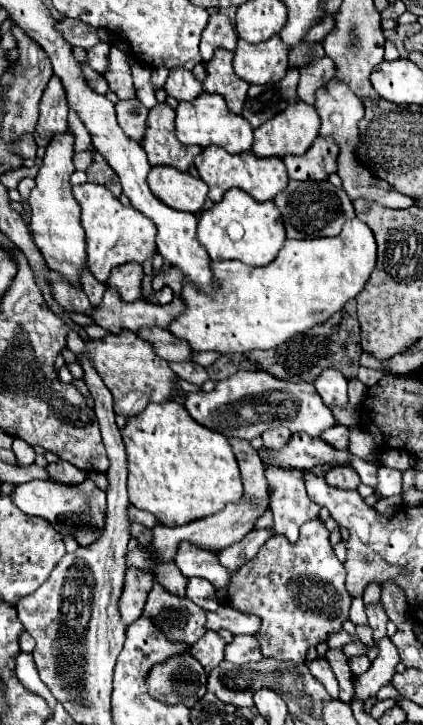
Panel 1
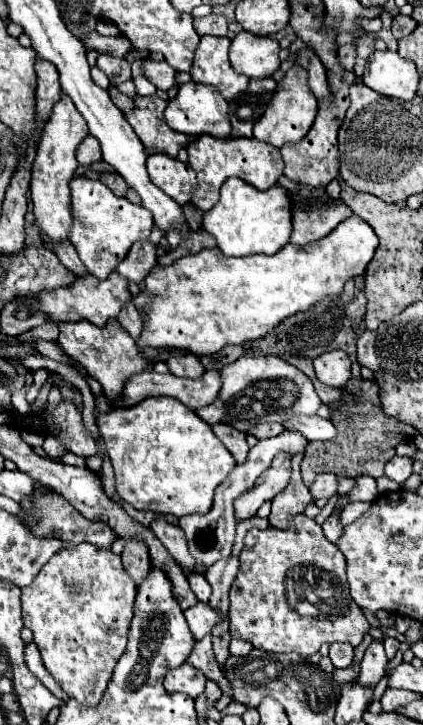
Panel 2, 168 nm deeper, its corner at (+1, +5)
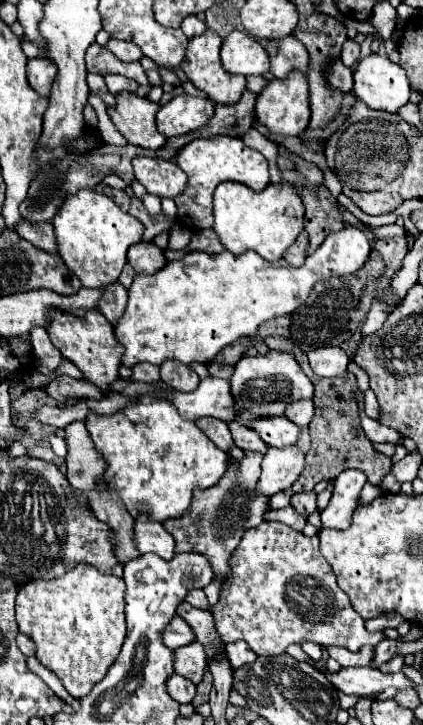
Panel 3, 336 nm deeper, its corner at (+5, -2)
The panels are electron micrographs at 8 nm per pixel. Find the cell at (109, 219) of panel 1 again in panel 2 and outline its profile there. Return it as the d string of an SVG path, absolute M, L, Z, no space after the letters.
M74 178L70 182L72 196L72 230L68 240L74 244L86 270L98 280L108 278L110 272L126 258L130 246L138 240L146 240L154 226L150 210L130 204L126 198L118 198L100 180Z

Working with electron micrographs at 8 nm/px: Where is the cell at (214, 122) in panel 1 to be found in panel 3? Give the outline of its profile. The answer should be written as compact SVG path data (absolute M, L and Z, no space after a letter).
M182 93L160 107L156 125L158 131L166 137L186 135L206 125L212 113L214 113L214 103L210 99Z

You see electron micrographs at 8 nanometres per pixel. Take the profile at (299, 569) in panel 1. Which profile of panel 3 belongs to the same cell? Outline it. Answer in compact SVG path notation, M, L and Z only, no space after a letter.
M264 521L254 529L248 529L230 557L230 577L220 589L220 599L212 607L218 635L224 643L246 641L256 655L282 655L290 645L304 641L318 643L320 647L344 647L348 651L360 651L364 645L376 647L384 633L368 633L362 617L348 605L348 595L338 587L336 575L328 561L320 555L318 537L306 537L300 531L290 529L278 521Z

